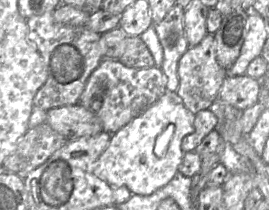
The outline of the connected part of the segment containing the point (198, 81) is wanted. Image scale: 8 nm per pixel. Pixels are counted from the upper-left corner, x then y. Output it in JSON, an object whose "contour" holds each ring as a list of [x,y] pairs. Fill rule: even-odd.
{"contour":[[[207,34],[198,45],[187,49],[178,62],[177,74],[179,85],[176,98],[184,107],[193,114],[209,109],[218,98],[218,92],[227,76],[227,70],[216,60],[214,35]]]}

